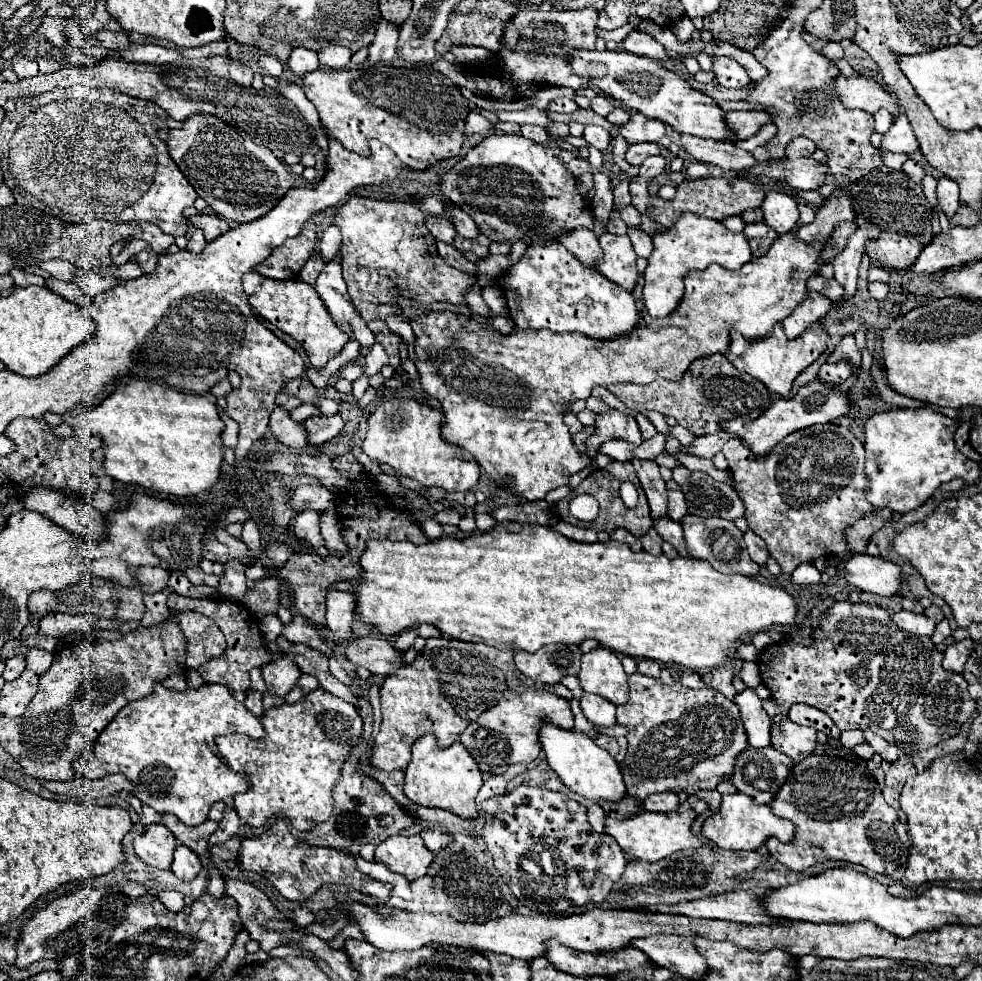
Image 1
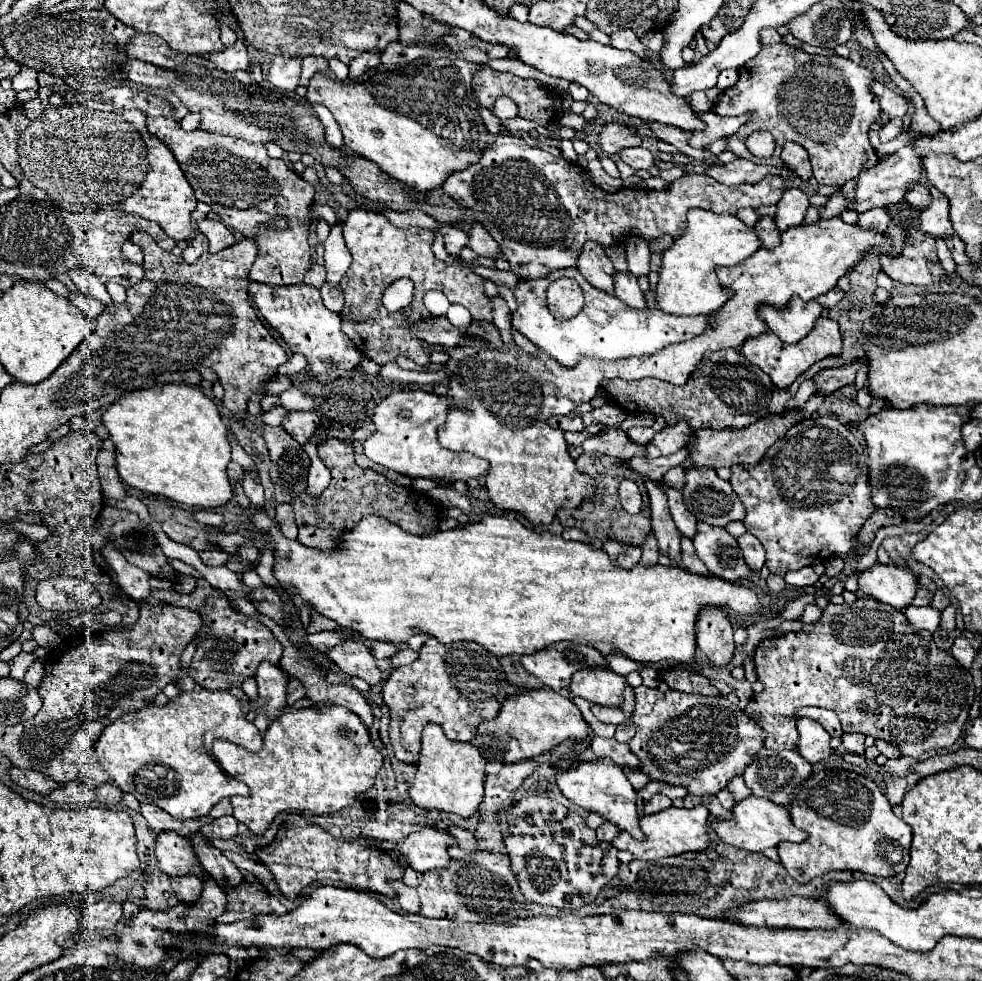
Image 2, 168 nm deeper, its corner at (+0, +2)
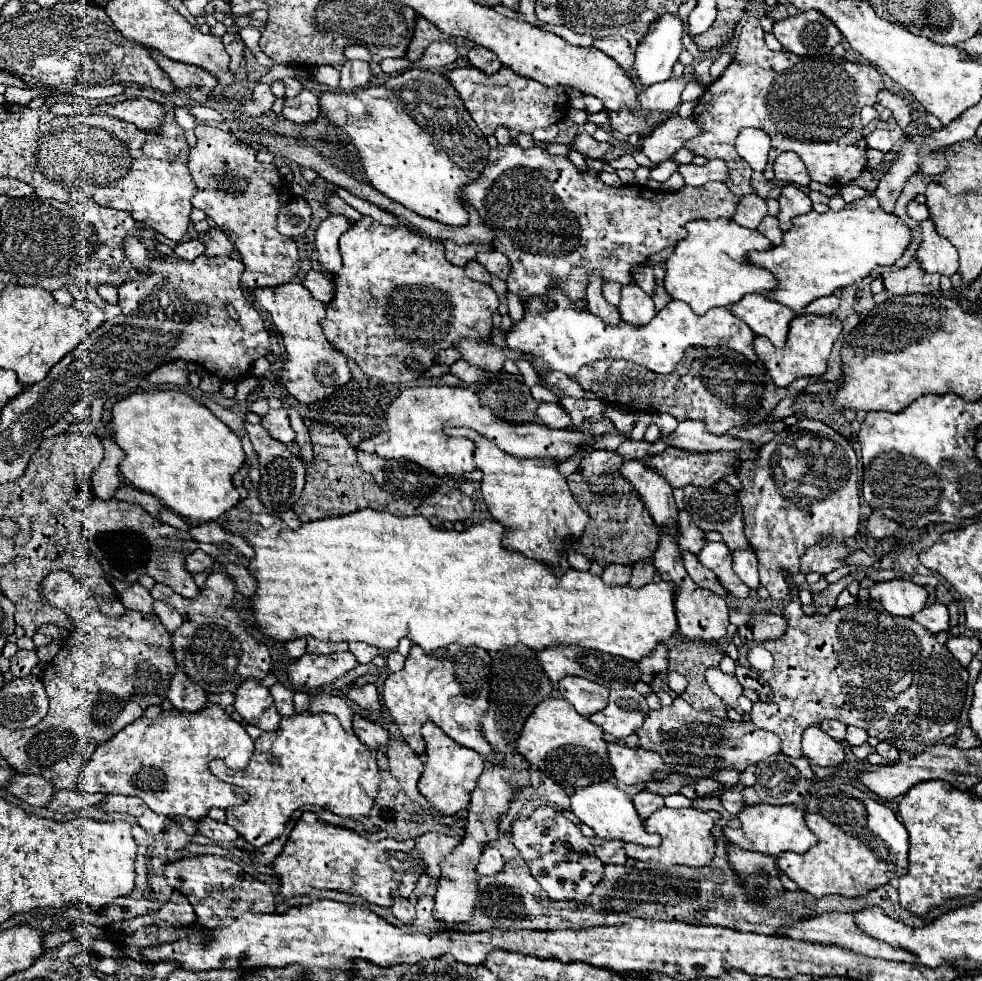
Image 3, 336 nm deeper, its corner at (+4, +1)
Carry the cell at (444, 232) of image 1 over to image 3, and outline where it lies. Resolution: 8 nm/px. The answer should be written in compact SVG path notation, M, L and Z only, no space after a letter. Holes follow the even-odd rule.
M448 241L448 253L446 253L446 259L454 265L460 265L464 267L470 259L476 257L478 251L491 251L492 245L456 245L452 241Z

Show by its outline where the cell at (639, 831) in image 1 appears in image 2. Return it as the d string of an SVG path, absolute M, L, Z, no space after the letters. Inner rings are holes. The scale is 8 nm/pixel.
M670 806L668 810L650 814L650 816L642 816L640 820L640 828L646 834L646 840L634 840L632 836L628 836L628 832L620 832L620 836L612 842L618 850L628 850L634 854L634 858L640 860L658 860L658 858L666 858L666 856L678 856L684 852L702 852L704 848L710 846L710 836L706 832L706 824L708 824L708 808L706 806L696 806L692 810L686 808L674 808Z

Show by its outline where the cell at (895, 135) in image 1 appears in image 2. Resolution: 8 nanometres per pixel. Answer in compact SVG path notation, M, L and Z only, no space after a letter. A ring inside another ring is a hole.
M892 118L888 124L884 124L884 126L880 128L880 142L890 142L890 140L894 140L900 132L902 132L902 120L900 120L900 118Z

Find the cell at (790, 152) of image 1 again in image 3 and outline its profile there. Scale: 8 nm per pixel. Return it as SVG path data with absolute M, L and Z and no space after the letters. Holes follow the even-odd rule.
M780 153L774 161L774 173L776 173L776 181L792 183L802 189L806 189L810 183L808 171L804 169L804 161L796 157L796 153Z

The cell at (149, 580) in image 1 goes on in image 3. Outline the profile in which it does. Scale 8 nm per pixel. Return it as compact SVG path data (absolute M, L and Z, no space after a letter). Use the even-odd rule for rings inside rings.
M132 583L126 591L122 591L120 601L126 609L134 609L134 611L142 611L142 613L152 613L152 595L150 591L140 585L140 583Z

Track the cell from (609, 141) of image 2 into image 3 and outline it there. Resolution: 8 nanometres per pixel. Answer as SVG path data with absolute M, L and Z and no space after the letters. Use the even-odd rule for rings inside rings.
M580 133L580 135L576 135L576 139L572 141L570 149L576 149L576 151L580 151L584 157L590 157L590 159L602 159L602 157L608 153L610 143L598 143L592 135Z

